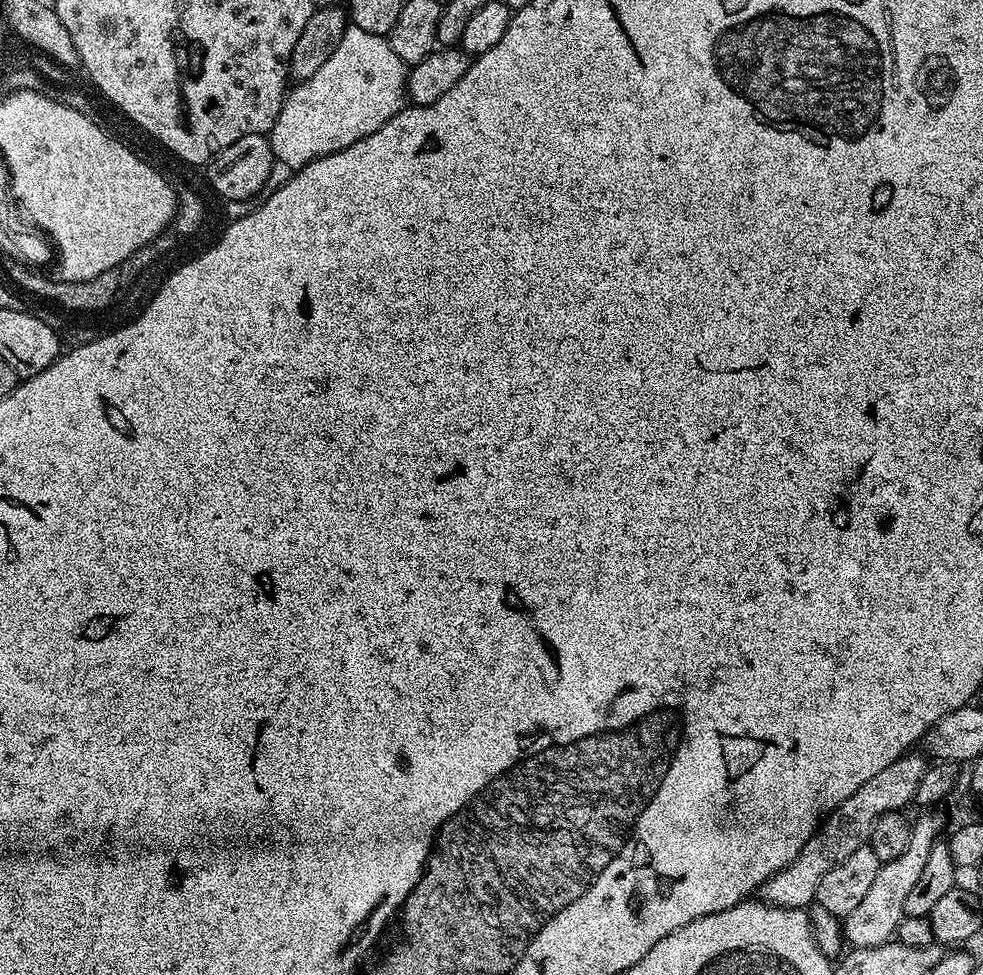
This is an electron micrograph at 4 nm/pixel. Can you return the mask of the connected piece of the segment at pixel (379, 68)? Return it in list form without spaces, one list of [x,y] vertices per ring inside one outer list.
[[[352,25],[345,27],[330,58],[309,79],[299,81],[285,95],[282,110],[268,133],[271,152],[275,154],[277,163],[284,164],[288,170],[295,170],[313,159],[345,149],[381,129],[394,114],[406,106],[407,69],[404,60],[388,44],[387,37],[369,34]]]

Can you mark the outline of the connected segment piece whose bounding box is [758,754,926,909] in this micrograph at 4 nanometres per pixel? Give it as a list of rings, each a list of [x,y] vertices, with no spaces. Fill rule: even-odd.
[[[905,754],[890,766],[886,766],[886,770],[874,774],[874,778],[870,778],[870,782],[866,782],[859,790],[854,790],[854,794],[850,794],[850,798],[846,798],[846,802],[842,802],[831,814],[826,816],[824,823],[808,839],[806,846],[802,846],[798,858],[794,858],[794,862],[786,865],[781,872],[773,874],[759,888],[759,899],[763,903],[773,904],[779,908],[807,909],[809,907],[808,903],[811,905],[818,894],[818,882],[822,882],[822,878],[826,878],[826,874],[830,874],[830,870],[834,870],[834,866],[838,866],[838,862],[846,862],[846,858],[850,858],[850,854],[854,854],[854,850],[865,847],[871,841],[872,827],[876,825],[878,818],[886,815],[887,812],[898,812],[907,809],[907,804],[911,805],[915,801],[916,791],[926,771],[926,763],[924,764],[925,757],[923,755],[921,755],[922,757],[912,755]]]

